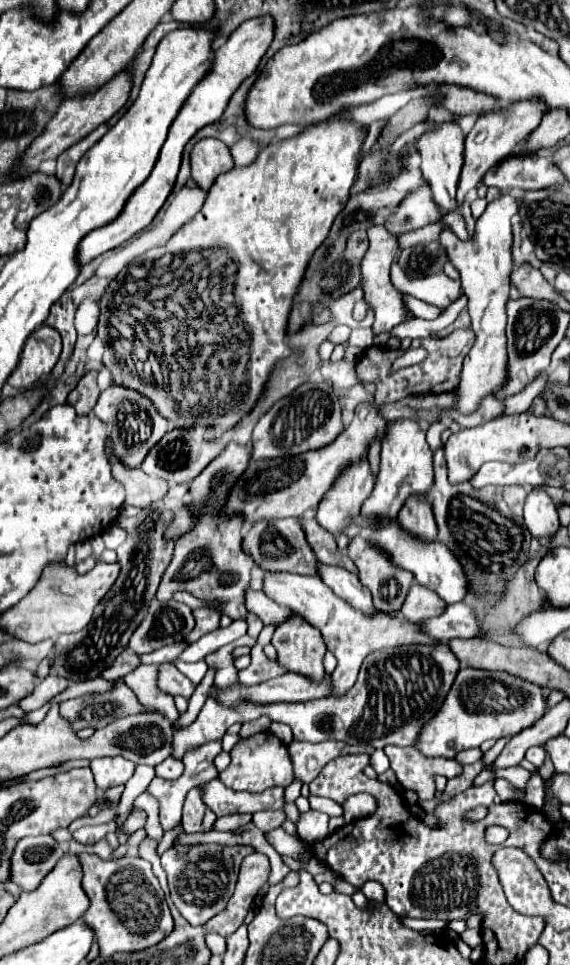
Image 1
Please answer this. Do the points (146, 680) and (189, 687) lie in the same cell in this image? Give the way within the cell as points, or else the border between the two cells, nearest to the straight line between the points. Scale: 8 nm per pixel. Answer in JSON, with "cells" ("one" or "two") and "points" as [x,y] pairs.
{"cells":"two","points":[[157,665],[156,686],[158,687],[158,690],[161,690],[162,692],[164,692],[164,694],[170,694],[170,696],[174,696]]}

